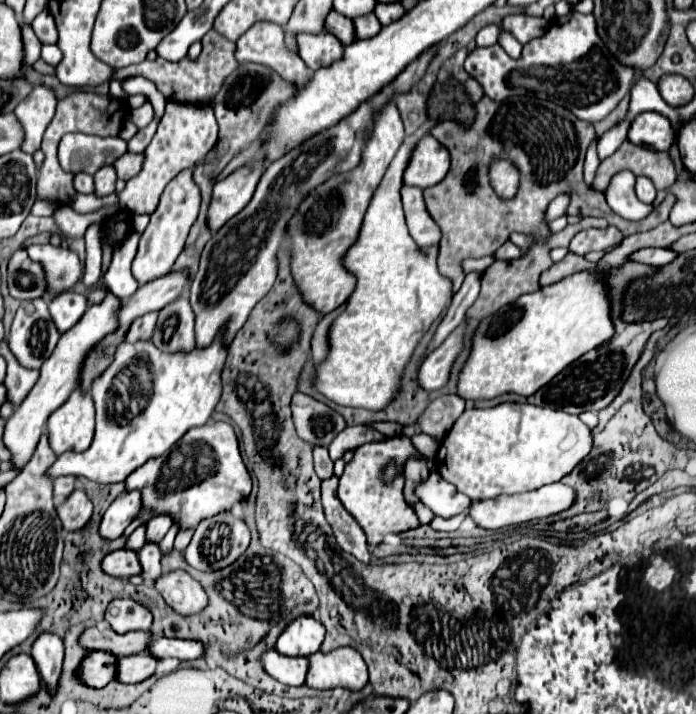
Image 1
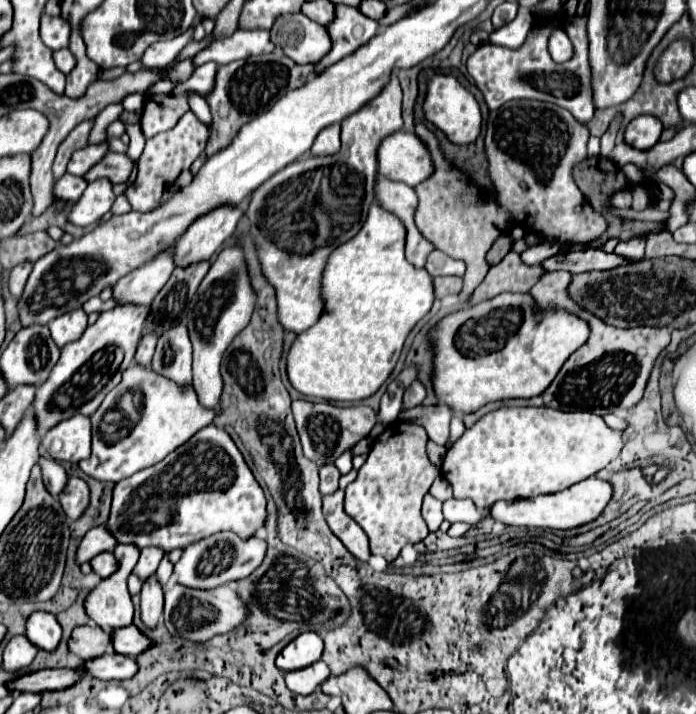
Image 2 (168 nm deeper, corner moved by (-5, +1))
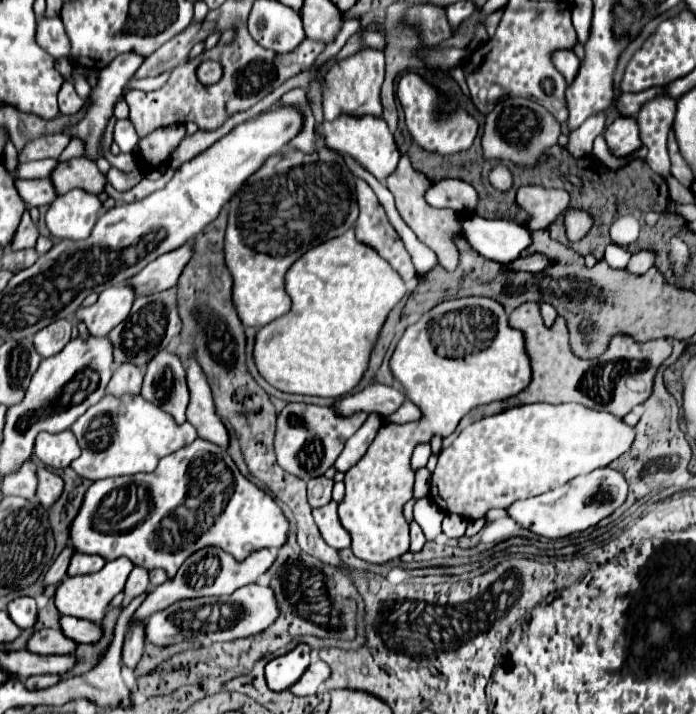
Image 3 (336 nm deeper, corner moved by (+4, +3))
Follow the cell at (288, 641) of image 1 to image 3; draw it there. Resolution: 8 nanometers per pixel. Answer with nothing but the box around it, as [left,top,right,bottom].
[265,645,309,693]

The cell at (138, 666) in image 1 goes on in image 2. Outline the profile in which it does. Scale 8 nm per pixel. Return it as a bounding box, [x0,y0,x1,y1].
[84,651,138,681]

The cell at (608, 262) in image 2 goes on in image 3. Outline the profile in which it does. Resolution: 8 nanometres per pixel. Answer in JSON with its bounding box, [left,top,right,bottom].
[505,253,551,273]

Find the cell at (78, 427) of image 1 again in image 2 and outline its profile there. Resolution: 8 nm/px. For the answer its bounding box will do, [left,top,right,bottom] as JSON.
[42,413,90,463]

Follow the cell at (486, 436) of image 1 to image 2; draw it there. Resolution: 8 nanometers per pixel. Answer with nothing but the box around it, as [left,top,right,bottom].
[442,407,624,507]

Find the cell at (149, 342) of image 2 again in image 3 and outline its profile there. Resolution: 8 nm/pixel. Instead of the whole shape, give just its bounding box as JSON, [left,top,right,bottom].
[105,365,143,397]

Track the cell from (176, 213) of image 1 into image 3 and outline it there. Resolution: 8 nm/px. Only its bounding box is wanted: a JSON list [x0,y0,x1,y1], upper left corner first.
[75,283,135,337]

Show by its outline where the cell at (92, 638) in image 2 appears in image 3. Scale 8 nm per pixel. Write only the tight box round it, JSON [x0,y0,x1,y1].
[25,629,75,655]

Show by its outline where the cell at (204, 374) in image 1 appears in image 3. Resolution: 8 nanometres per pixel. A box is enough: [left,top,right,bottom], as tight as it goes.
[71,395,197,481]

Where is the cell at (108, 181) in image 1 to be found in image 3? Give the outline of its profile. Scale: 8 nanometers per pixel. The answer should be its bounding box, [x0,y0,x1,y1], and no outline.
[45,189,99,239]

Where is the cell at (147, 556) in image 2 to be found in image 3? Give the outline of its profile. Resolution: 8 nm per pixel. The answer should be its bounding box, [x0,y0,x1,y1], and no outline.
[125,567,149,599]

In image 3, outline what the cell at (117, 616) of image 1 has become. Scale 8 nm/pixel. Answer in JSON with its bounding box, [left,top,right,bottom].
[55,559,133,623]

